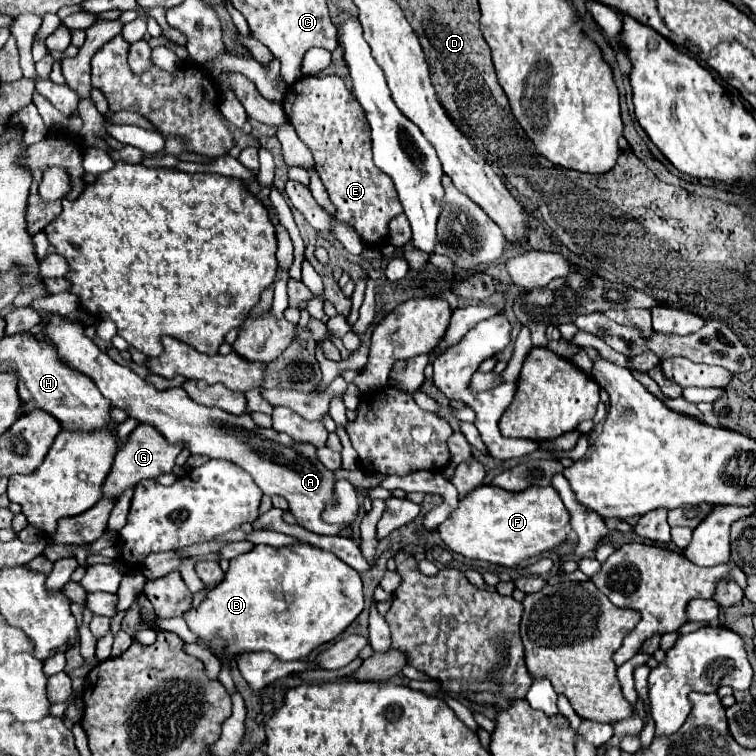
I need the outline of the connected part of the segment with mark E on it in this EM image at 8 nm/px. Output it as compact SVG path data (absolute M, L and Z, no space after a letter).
M337 75L301 77L287 89L283 109L313 155L315 169L335 205L335 219L353 227L365 245L383 247L389 237L389 221L403 213L403 207L391 177L373 165L371 129L355 95Z

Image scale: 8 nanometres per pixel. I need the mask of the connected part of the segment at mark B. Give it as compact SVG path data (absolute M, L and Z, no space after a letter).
M297 543L281 549L269 545L255 545L255 551L231 559L225 579L209 591L209 595L199 607L191 607L183 617L197 637L207 641L225 641L225 651L233 659L249 651L267 651L281 661L297 661L305 659L317 647L337 639L361 611L363 581L359 573L333 553L327 553L309 543Z

